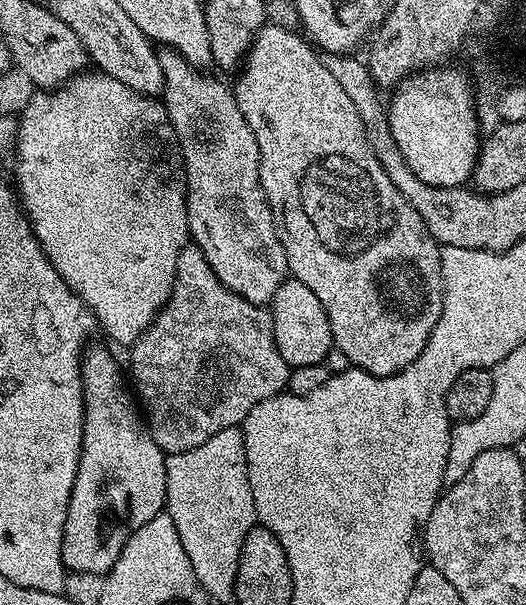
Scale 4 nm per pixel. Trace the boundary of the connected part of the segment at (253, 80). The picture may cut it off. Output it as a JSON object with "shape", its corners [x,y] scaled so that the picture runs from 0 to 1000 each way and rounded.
{"shape":[[[521,38],[506,40],[490,53],[451,122],[452,136],[443,136],[445,162],[464,197],[471,197],[471,210],[479,210],[479,223],[487,223],[487,243],[494,243],[494,302],[513,337],[513,347],[521,352],[521,362],[529,369],[536,405],[544,412],[544,441],[549,456],[578,468],[578,474],[591,478],[601,494],[616,501],[616,514],[631,540],[635,575],[654,580],[667,605],[700,613],[705,623],[741,623],[747,617],[776,607],[776,600],[783,600],[802,585],[840,519],[840,412],[806,375],[798,355],[783,349],[783,336],[776,336],[776,329],[768,329],[768,322],[753,316],[745,296],[738,296],[730,276],[722,276],[722,263],[707,256],[692,203],[684,203],[684,188],[677,185],[669,164],[662,164],[662,150],[654,150],[654,144],[639,137],[631,117],[624,117],[624,111],[608,104],[606,83],[572,53],[567,55]]]}

